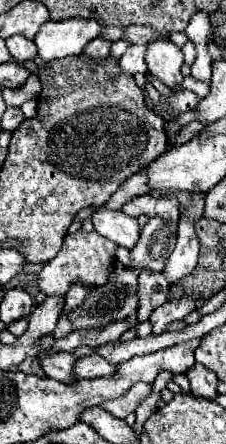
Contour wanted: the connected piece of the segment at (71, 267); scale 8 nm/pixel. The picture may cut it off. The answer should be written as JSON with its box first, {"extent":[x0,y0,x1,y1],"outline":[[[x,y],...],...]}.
{"extent":[39,229,117,297],"outline":[[[79,229],[75,233],[69,233],[65,237],[63,247],[57,253],[57,257],[51,259],[49,263],[45,263],[45,267],[39,271],[39,289],[45,295],[65,297],[73,283],[83,283],[89,287],[105,283],[115,265],[115,251],[117,251],[117,245],[113,241],[97,235],[97,231],[87,233],[87,231]]]}

